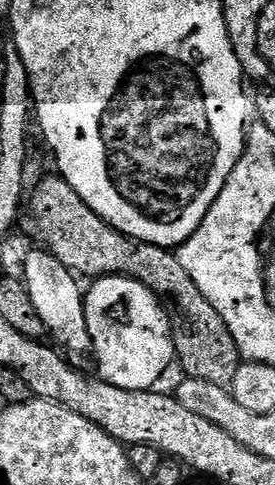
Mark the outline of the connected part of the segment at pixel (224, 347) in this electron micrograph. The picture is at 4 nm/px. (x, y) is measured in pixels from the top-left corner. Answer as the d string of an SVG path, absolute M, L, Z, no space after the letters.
M59 174L46 177L33 192L31 189L30 200L31 196L32 213L28 216L28 228L32 231L37 245L43 246L51 252L54 258L58 258L58 262L62 262L62 266L66 266L77 277L129 276L131 280L142 282L142 286L150 289L173 313L176 311L180 315L177 320L176 317L174 320L172 347L175 359L184 367L183 375L202 378L206 382L214 382L214 386L221 390L232 385L234 376L238 374L242 363L238 346L234 342L226 322L222 322L222 314L218 314L218 310L214 310L214 306L210 306L210 302L206 302L206 294L202 294L202 290L198 290L198 286L194 286L194 278L190 278L190 274L186 274L186 269L182 267L182 262L178 262L175 251L124 236L117 228L106 223L101 216L94 214L94 210L90 210L90 206L86 206L86 202L82 202L82 198L74 190L74 186L70 186Z

